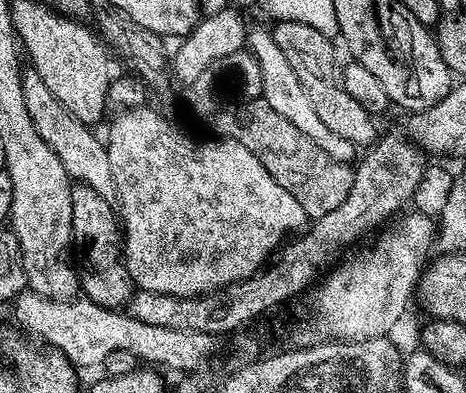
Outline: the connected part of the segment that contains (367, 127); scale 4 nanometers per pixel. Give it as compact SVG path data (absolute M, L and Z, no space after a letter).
M278 20L271 25L270 31L278 50L286 54L290 66L297 76L298 82L306 89L318 119L324 123L338 138L346 138L346 142L356 145L357 149L364 150L376 143L378 131L373 113L363 108L358 101L346 94L342 80L342 72L336 68L336 48L329 37L318 34L314 26L306 26L306 22L290 22Z

